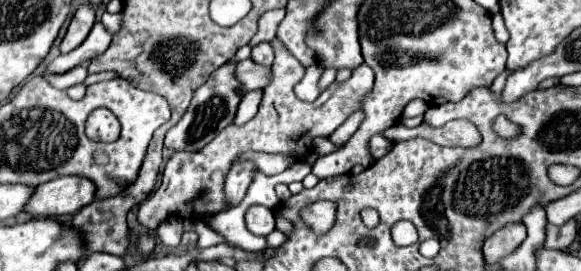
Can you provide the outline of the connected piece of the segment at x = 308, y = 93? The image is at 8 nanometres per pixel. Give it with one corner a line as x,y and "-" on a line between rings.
312,65
312,67
308,67
308,69
306,69
306,75
302,77
302,81
294,87
296,97
300,97
302,101
314,101
314,99
320,95
316,83
318,83
322,71
324,71
324,69
322,69
320,65

